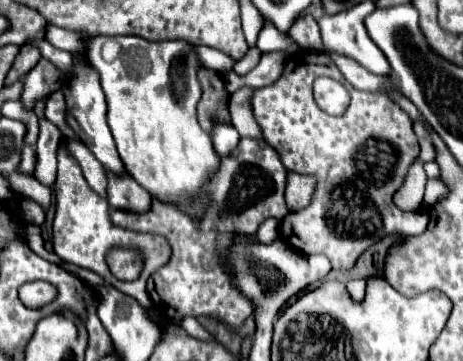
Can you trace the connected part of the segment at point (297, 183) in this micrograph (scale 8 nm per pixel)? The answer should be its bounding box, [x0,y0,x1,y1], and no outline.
[285,172,317,212]

